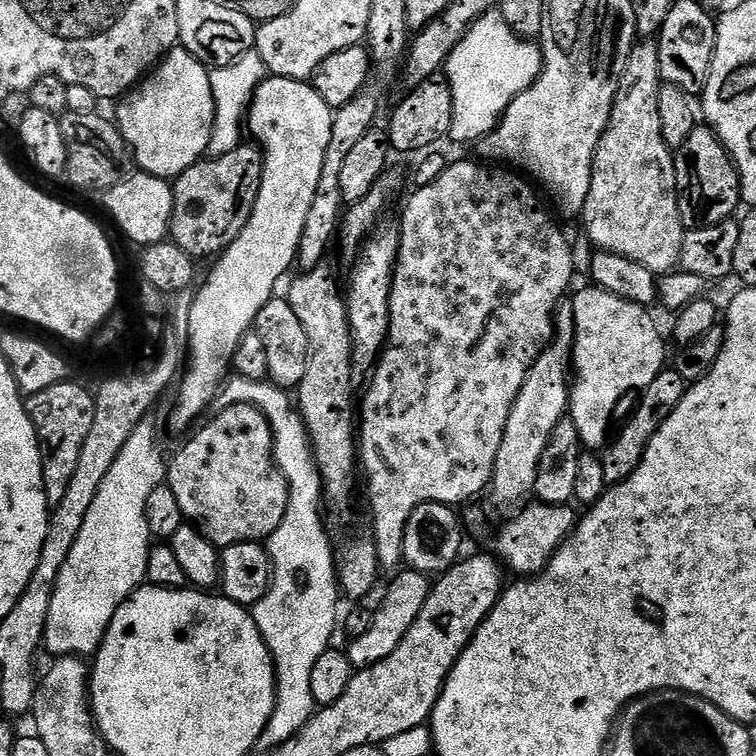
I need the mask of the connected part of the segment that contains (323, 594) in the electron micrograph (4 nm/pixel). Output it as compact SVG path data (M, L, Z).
M239 378L223 389L222 396L228 404L253 404L266 414L272 427L276 464L288 483L286 514L278 530L266 541L272 558L272 587L251 609L276 666L276 705L266 730L260 735L260 744L271 750L301 732L317 707L310 694L310 674L314 662L333 643L332 631L338 628L336 599L341 599L342 593L336 579L334 544L324 527L320 472L312 456L308 428L294 407L293 397L291 400L285 389L271 382Z

